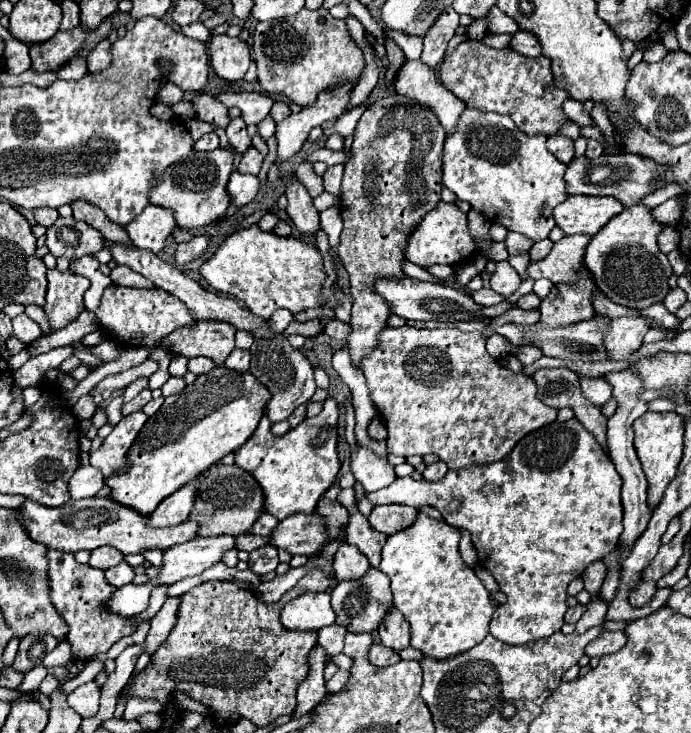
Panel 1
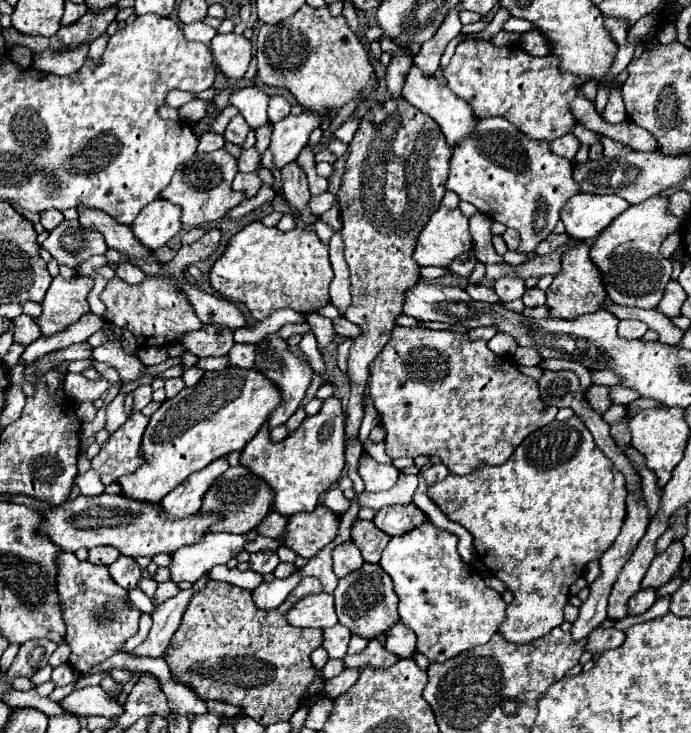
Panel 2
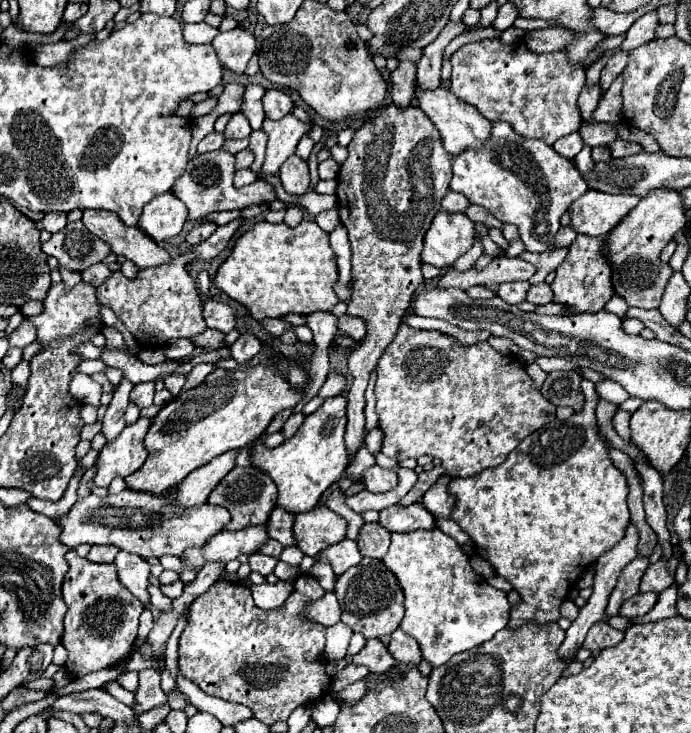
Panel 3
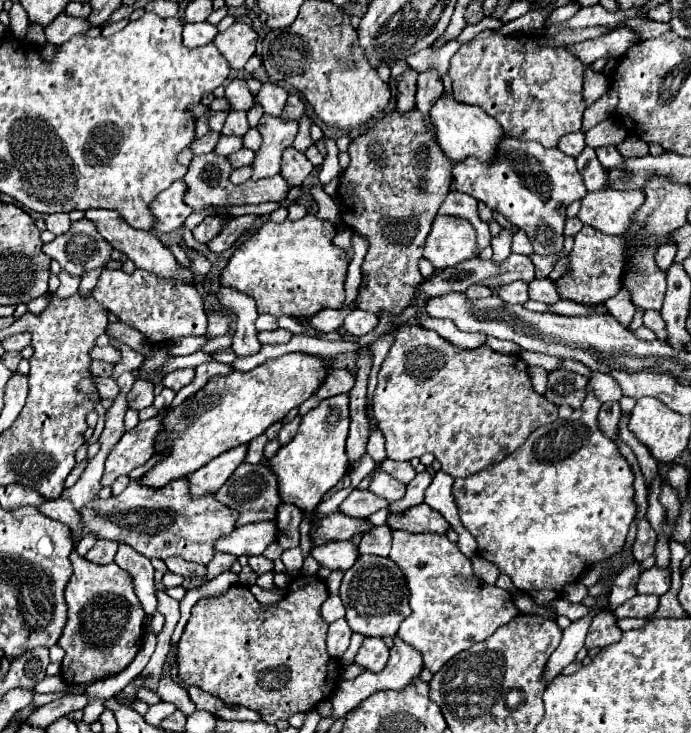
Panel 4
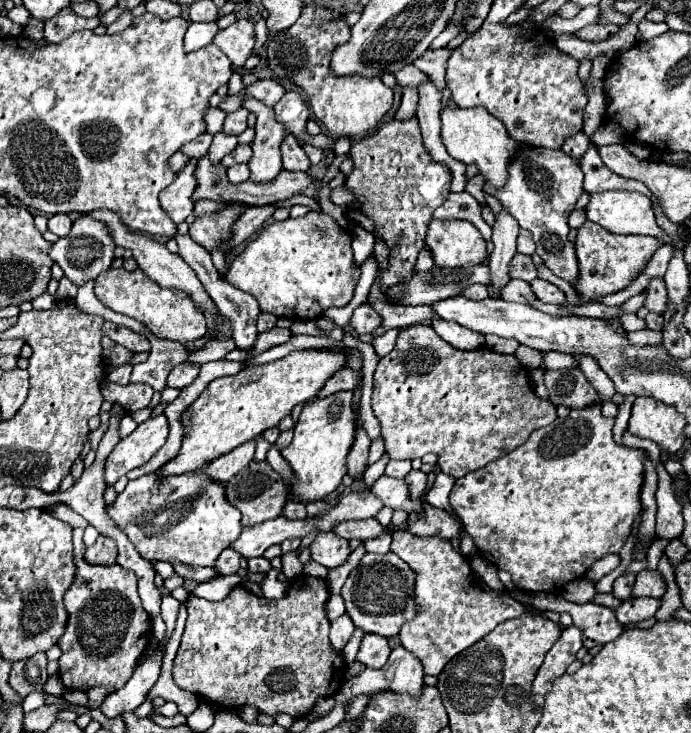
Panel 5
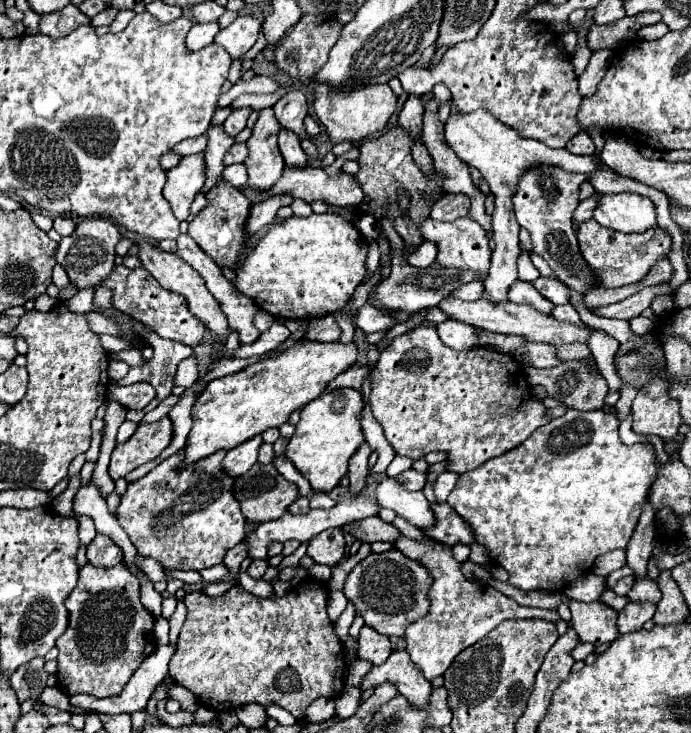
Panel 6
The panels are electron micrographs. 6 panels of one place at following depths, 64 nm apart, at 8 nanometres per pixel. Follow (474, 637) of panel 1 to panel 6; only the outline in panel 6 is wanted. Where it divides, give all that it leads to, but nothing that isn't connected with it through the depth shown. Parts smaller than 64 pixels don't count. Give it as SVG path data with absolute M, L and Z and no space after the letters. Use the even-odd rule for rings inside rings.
M400 536L394 542L394 548L400 550L410 560L416 560L420 566L424 566L430 576L430 610L424 618L416 620L404 630L406 638L406 650L412 656L412 662L424 672L428 680L442 676L446 668L452 664L452 660L468 646L476 644L480 638L484 638L490 630L494 630L500 622L510 618L546 618L552 622L560 622L560 616L556 610L542 610L542 608L526 608L516 604L512 598L504 596L498 590L484 590L478 582L468 580L462 570L460 562L452 556L452 548L448 544L438 542L418 542L410 540L406 536Z

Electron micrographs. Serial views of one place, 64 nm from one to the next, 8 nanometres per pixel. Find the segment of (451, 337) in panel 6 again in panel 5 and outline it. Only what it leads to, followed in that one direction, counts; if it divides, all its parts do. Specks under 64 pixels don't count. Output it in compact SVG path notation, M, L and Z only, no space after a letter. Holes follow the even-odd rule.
M432 320L430 326L442 336L442 340L448 340L448 344L460 348L460 350L470 350L470 348L480 348L484 346L484 336L478 332L472 332L456 322L446 322L446 320Z

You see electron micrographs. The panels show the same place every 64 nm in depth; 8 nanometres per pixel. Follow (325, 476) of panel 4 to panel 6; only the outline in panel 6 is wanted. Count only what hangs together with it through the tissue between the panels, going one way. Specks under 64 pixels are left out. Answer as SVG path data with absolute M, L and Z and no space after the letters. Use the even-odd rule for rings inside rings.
M342 388L324 392L300 410L300 422L296 424L296 432L286 446L286 458L310 482L314 492L330 492L332 488L336 488L340 478L348 470L350 456L364 442L360 426L362 406L364 400L358 390Z

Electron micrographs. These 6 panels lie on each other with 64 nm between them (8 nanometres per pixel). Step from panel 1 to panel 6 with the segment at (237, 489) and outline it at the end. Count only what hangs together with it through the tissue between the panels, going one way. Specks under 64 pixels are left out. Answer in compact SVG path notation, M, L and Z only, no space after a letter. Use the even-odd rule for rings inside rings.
M254 464L246 474L234 480L234 496L240 502L244 518L254 524L262 524L268 520L280 518L288 506L298 498L298 488L284 480L282 474L274 468L274 464Z

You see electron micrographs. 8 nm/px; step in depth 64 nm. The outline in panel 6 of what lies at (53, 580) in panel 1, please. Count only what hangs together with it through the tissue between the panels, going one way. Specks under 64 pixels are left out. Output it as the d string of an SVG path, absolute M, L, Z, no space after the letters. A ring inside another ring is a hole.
M84 564L80 566L80 576L78 576L78 584L76 588L70 592L68 600L66 600L66 608L68 608L68 614L70 614L70 620L68 620L68 630L56 640L56 648L60 650L60 656L58 656L58 688L64 692L64 694L92 694L96 698L108 698L108 696L116 696L122 692L122 688L126 686L126 682L130 680L130 676L138 670L140 662L150 656L156 648L154 644L154 616L142 606L140 602L140 584L138 584L138 578L124 566L124 564L116 564L112 568L96 568L92 564Z

